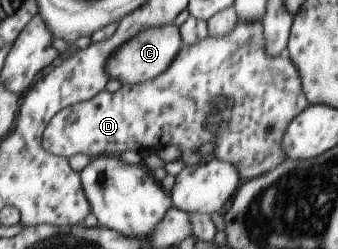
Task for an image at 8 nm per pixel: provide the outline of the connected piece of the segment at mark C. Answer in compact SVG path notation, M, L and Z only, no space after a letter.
M170 24L170 26L158 26L140 30L136 37L130 38L108 62L106 70L110 74L110 80L114 79L125 84L138 84L146 80L156 78L171 65L175 55L180 51L180 33L179 27Z

